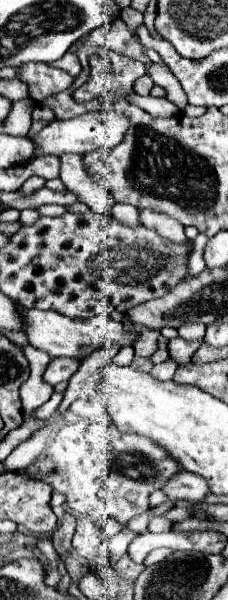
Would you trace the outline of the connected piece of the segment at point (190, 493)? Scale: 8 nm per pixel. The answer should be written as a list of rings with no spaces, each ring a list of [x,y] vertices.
[[[178,470],[164,486],[162,492],[170,498],[170,500],[188,500],[188,502],[202,503],[206,495],[210,492],[208,484],[204,482],[204,478],[186,472],[186,470]]]

